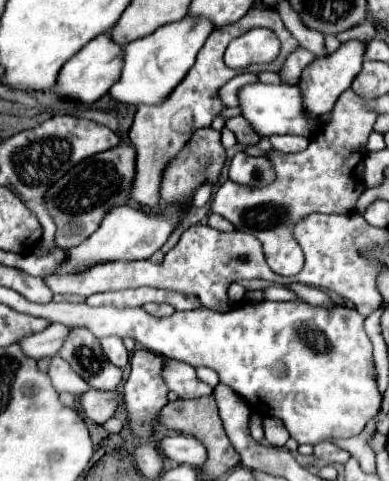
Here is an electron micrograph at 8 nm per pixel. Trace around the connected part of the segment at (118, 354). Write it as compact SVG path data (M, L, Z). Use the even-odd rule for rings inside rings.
M114 336L102 338L100 344L102 344L106 356L110 358L110 362L114 362L118 368L124 368L128 364L128 350L124 348L122 338L114 338Z

